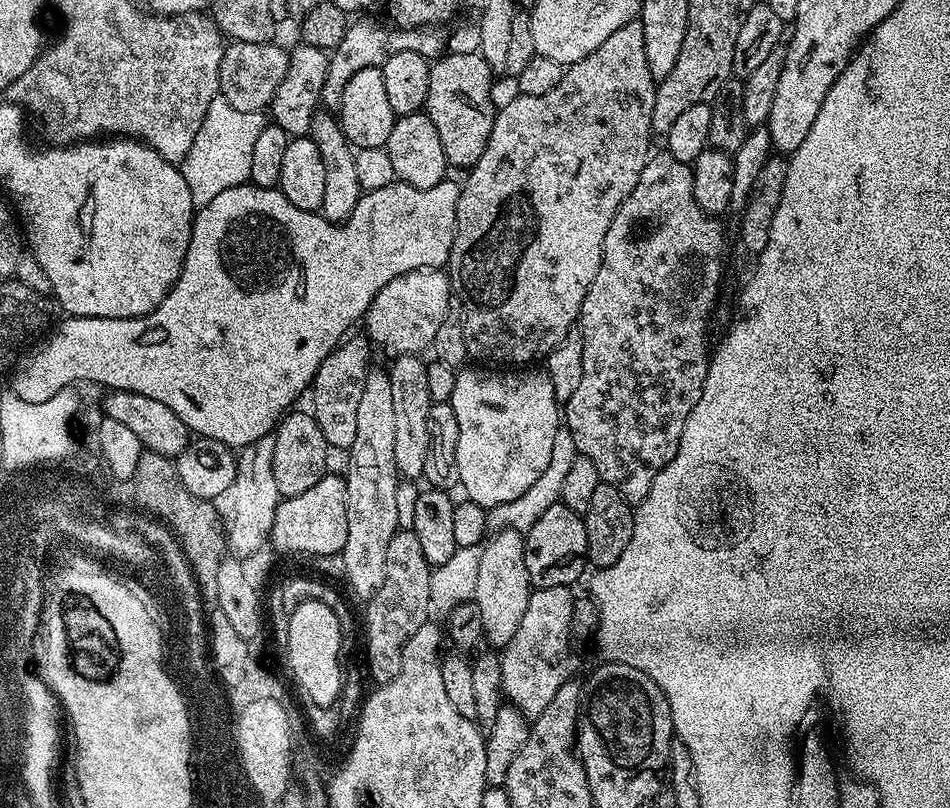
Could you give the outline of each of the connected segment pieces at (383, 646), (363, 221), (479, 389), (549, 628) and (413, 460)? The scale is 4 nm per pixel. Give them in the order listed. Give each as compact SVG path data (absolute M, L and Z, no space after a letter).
M397 530L386 550L386 574L382 578L382 586L378 586L373 596L367 597L368 609L364 612L368 672L376 679L377 685L398 678L398 670L402 670L402 650L410 634L414 634L418 626L429 623L431 577L432 568L426 562L426 554L422 554L422 545L416 535L410 530Z
M451 178L442 179L429 188L415 188L403 182L382 186L382 190L363 193L348 220L332 224L319 212L298 210L298 206L294 206L294 202L290 202L290 198L286 198L279 187L260 188L251 182L230 186L230 190L222 190L222 194L210 198L210 202L206 202L206 206L202 206L195 213L190 246L186 250L180 276L166 294L164 301L153 312L133 320L89 316L64 318L64 321L37 348L29 347L16 357L10 369L10 377L12 376L10 391L18 398L22 398L22 402L33 404L46 402L46 398L54 398L54 394L58 394L63 388L72 388L75 380L89 380L92 384L101 384L104 390L146 394L146 398L154 398L154 402L162 402L162 406L170 406L170 410L174 410L174 414L182 418L189 433L206 440L217 440L233 450L243 450L258 442L258 438L275 433L276 425L295 405L292 403L303 392L305 395L309 391L320 363L335 350L341 340L345 339L349 331L347 328L356 319L357 323L368 315L368 307L384 289L386 282L394 282L394 278L419 268L443 269L447 265L456 237L456 203L460 197L460 189L461 185L457 181L455 184Z
M464 366L456 373L454 394L450 401L454 418L458 418L458 478L463 495L478 506L491 510L522 498L538 478L542 470L550 466L554 450L554 434L562 426L562 408L554 398L554 386L547 371L536 370L492 370L475 372Z
M546 586L538 588L530 594L530 602L526 602L526 614L522 614L522 622L518 626L514 638L503 648L500 658L502 666L502 692L507 703L517 708L524 717L534 718L550 706L554 694L562 690L568 680L573 679L576 664L572 661L572 648L568 638L572 633L572 611L574 610L574 592L569 586Z
M419 355L397 356L391 362L388 372L390 390L394 393L394 462L396 471L405 481L420 480L426 466L426 450L430 446L430 430L428 429L428 408L431 406L430 389L426 386L426 370L428 364L420 361Z

